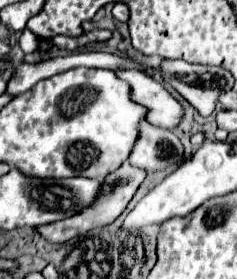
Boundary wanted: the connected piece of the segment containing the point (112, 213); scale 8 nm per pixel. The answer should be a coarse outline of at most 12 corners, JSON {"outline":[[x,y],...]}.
{"outline":[[122,163],[104,179],[96,203],[68,219],[38,227],[66,243],[110,225],[128,205],[146,171]]}

